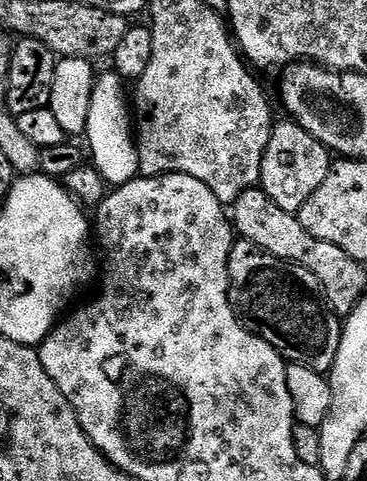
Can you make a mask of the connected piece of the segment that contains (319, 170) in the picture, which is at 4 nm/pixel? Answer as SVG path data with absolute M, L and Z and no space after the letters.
M283 119L283 122L272 124L269 147L265 147L265 159L261 159L261 175L259 185L281 207L281 211L298 214L301 207L305 207L305 199L325 183L333 164L333 154L326 149L305 127L296 121Z

